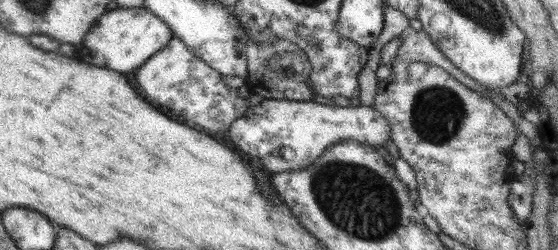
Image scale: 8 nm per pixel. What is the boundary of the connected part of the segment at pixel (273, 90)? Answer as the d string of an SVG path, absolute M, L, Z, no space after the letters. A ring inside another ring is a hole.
M243 30L245 47L243 53L247 60L248 78L250 87L264 100L290 99L293 101L313 101L315 92L312 90L308 75L312 67L304 51L290 41L278 40L269 43L253 43L249 33Z

